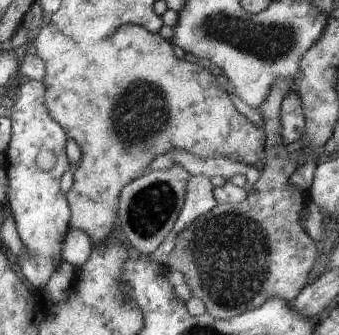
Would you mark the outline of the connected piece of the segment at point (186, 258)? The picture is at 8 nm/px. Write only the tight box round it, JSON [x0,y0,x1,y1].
[167,78,317,319]

